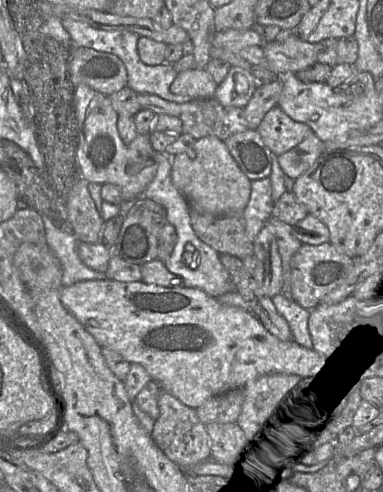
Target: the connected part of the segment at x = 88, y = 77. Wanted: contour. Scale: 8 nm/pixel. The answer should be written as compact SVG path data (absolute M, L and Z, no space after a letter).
M88 47L72 49L69 63L72 82L75 85L85 84L106 96L127 86L127 70L122 60L112 53L100 52Z

